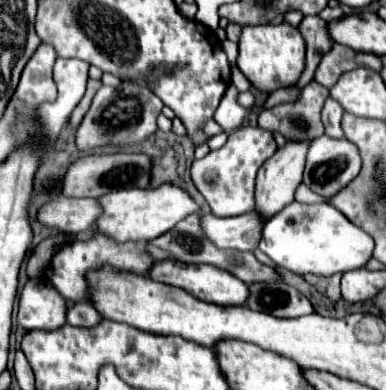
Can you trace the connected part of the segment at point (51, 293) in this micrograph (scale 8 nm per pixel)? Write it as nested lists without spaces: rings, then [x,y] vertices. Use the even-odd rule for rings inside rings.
[[[46,277],[28,279],[18,303],[18,325],[30,329],[58,329],[66,315],[66,301]]]

